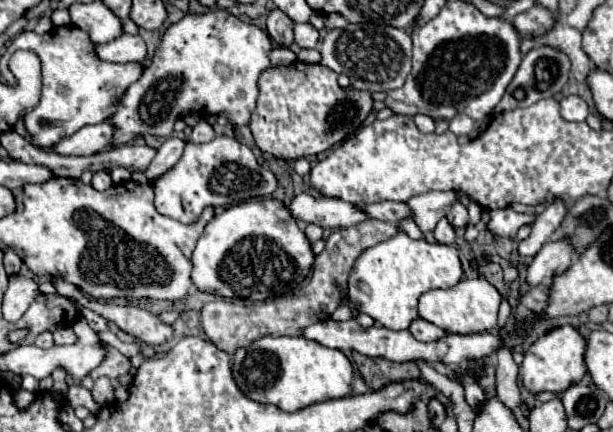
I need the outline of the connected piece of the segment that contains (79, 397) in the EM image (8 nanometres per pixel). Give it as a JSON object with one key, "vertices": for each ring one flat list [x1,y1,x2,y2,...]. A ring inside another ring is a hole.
{"vertices":[[73,385,68,388,67,403,72,405,84,405,93,415,97,415,101,407,94,401,91,392,81,385]]}

